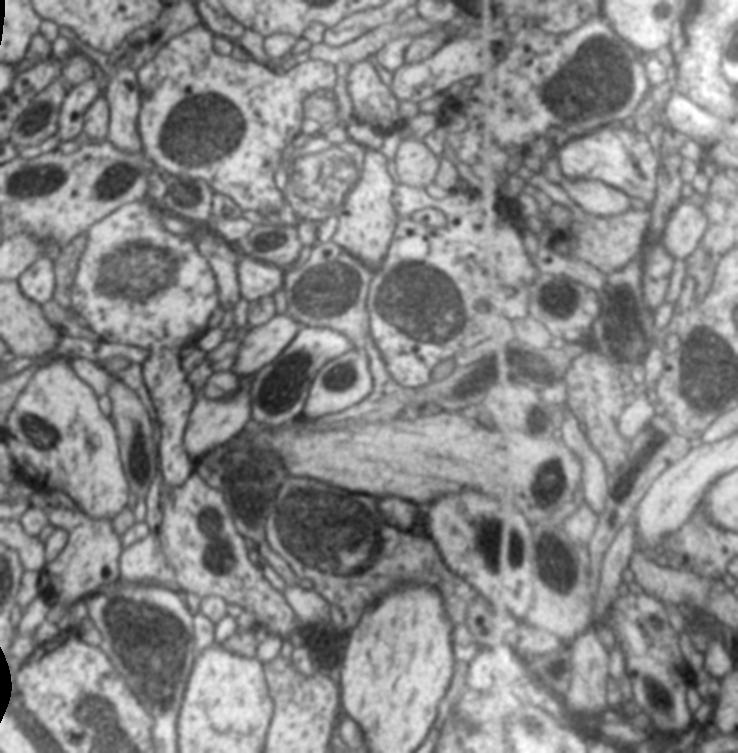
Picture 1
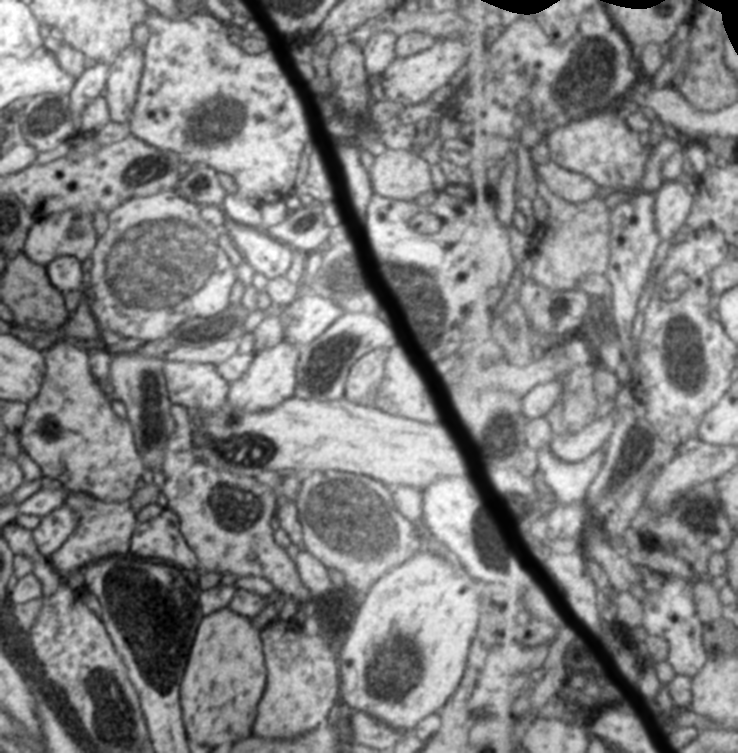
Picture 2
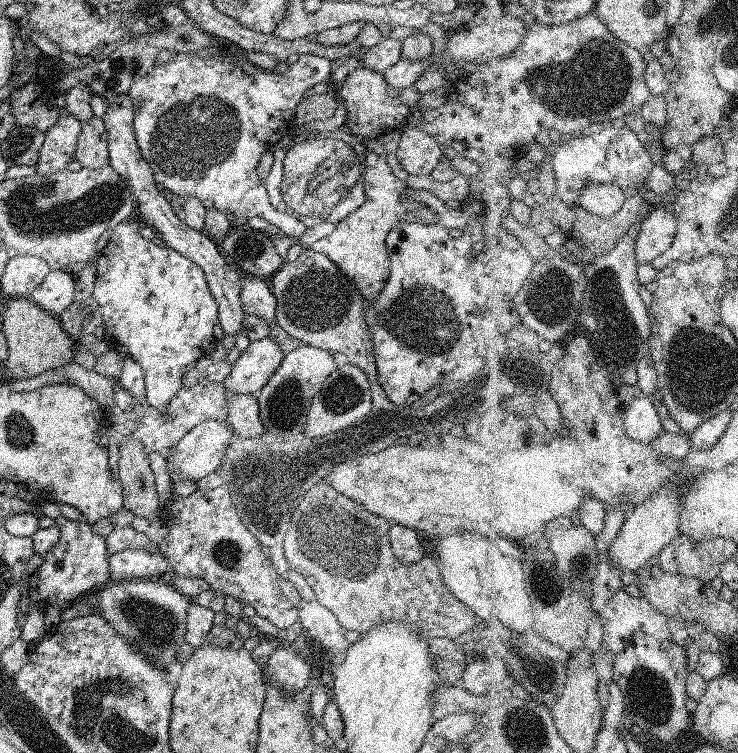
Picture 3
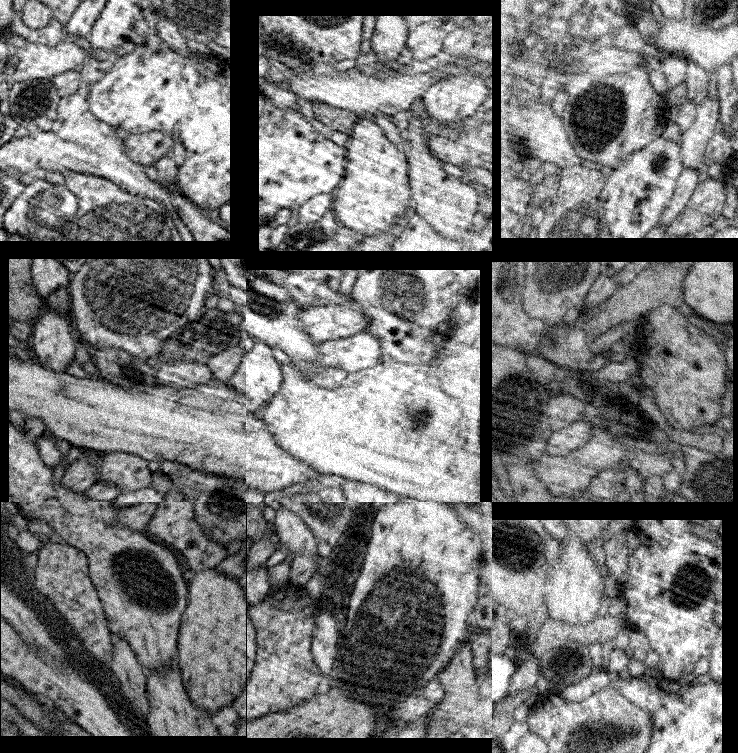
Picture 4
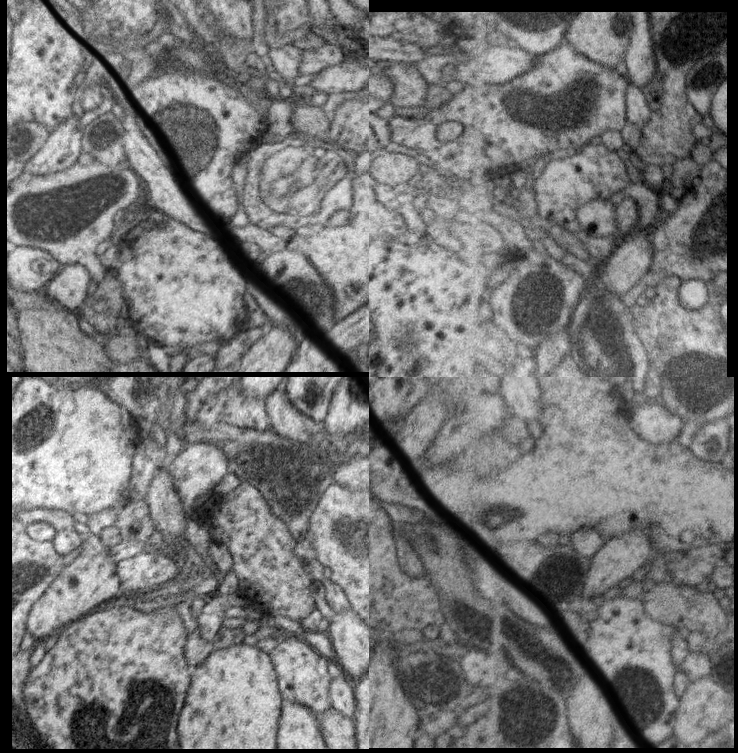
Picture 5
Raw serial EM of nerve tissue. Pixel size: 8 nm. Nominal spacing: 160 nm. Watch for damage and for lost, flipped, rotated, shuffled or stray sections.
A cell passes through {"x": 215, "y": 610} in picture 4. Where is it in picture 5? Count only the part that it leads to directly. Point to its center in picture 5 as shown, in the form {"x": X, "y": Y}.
{"x": 229, "y": 725}

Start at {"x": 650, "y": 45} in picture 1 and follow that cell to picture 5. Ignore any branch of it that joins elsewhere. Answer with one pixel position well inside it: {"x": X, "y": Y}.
{"x": 603, "y": 29}

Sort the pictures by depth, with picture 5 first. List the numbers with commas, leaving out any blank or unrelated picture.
5, 3, 1, 2, 4

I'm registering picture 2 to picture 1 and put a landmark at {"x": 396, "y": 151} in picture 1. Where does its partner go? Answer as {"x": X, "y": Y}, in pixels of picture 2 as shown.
{"x": 377, "y": 157}

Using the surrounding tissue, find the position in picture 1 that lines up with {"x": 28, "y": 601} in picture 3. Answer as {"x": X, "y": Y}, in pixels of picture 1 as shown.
{"x": 29, "y": 620}

